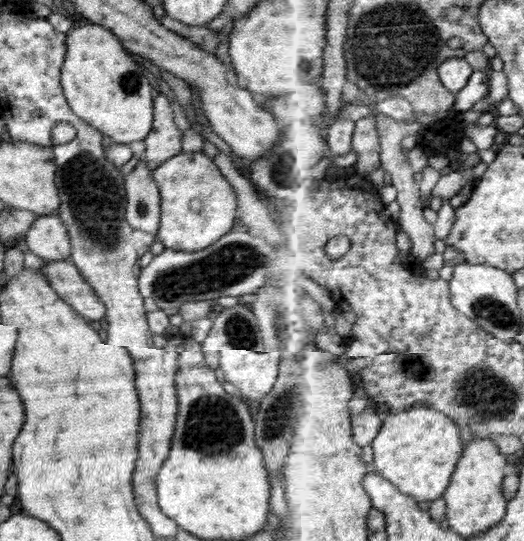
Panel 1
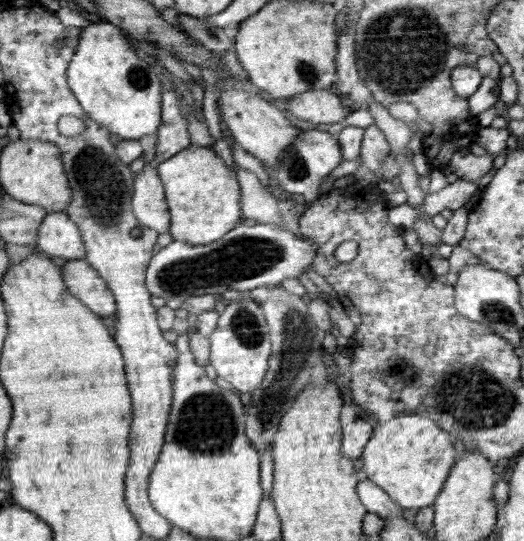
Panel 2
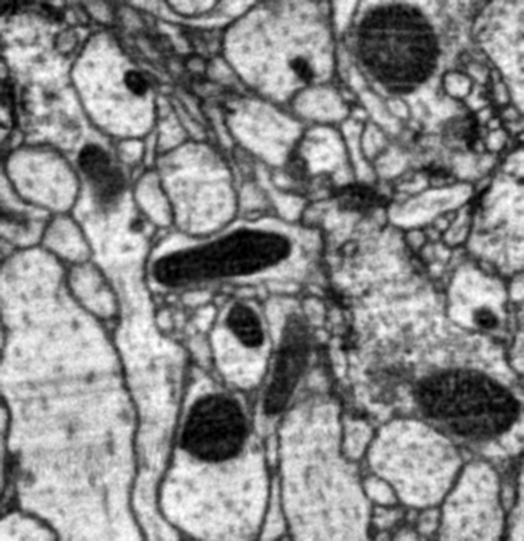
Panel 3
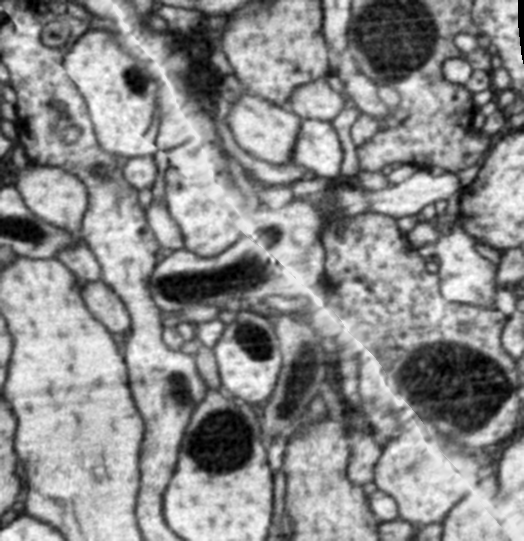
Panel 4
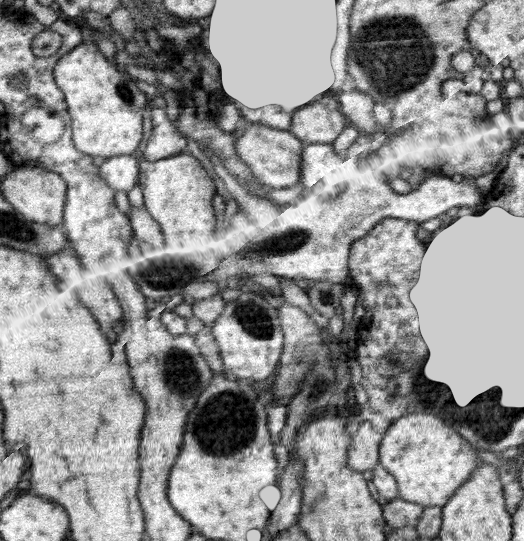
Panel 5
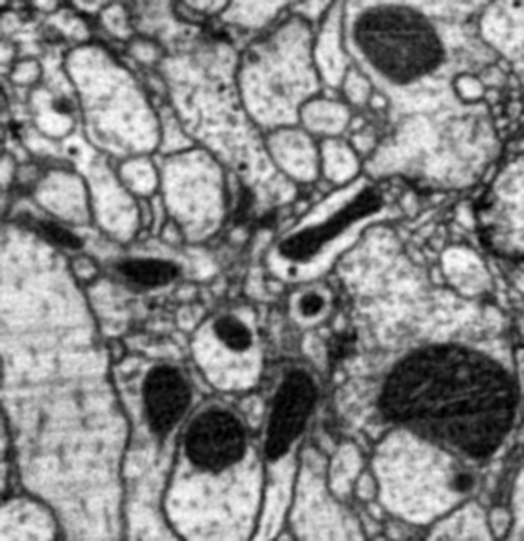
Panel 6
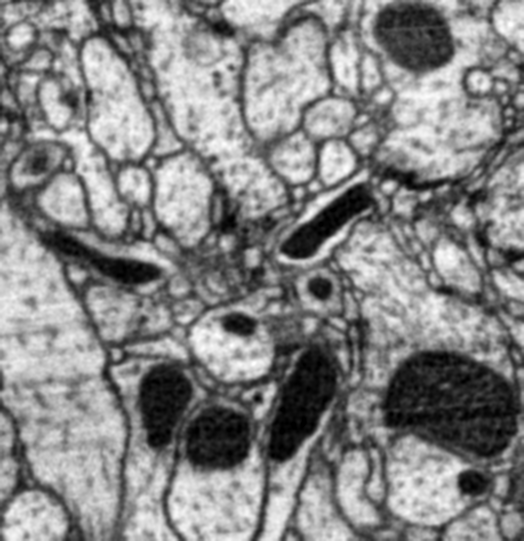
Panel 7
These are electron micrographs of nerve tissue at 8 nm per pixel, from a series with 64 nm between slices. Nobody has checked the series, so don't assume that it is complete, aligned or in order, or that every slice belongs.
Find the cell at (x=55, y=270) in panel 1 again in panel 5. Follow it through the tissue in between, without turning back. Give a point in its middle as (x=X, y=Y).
(x=90, y=288)

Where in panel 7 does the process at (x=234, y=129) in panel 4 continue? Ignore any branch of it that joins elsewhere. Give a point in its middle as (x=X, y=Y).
(x=295, y=159)

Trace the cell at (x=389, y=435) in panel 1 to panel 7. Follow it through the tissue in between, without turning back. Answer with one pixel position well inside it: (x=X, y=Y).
(x=428, y=487)

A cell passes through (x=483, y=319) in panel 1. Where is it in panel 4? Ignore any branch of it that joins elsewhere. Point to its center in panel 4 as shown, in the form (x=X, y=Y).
(x=467, y=279)

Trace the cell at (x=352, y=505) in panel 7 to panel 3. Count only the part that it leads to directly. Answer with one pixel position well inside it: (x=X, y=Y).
(x=360, y=433)

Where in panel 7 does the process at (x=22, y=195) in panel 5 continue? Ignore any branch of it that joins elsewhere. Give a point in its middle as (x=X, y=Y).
(x=62, y=197)

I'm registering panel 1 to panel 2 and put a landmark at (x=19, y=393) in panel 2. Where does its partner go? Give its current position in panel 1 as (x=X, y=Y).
(x=28, y=399)

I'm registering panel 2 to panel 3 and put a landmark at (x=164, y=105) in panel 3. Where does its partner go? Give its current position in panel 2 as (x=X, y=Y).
(x=169, y=105)

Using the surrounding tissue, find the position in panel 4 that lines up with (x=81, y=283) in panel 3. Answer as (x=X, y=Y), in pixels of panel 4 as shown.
(x=91, y=295)

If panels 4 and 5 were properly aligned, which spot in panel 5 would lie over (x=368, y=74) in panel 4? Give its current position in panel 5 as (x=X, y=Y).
(x=366, y=94)

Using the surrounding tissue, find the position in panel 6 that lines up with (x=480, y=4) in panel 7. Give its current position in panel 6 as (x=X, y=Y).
(x=468, y=11)

